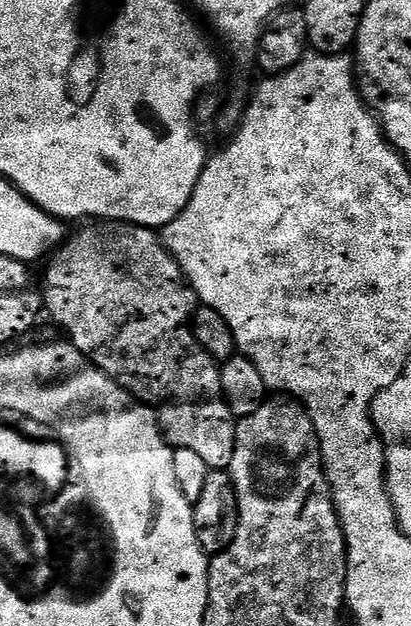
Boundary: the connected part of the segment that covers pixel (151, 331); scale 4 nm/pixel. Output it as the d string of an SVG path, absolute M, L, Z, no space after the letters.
M98 220L93 224L86 224L83 230L78 230L69 235L62 245L53 251L49 259L50 267L46 270L46 290L44 289L44 310L47 315L54 317L54 322L67 334L69 345L81 352L87 362L103 370L117 386L123 386L130 393L130 397L137 400L143 406L149 406L158 420L158 428L166 443L174 450L188 448L196 452L200 460L208 469L229 471L232 452L234 451L234 440L236 438L236 419L234 413L228 408L228 404L222 395L220 388L220 366L214 357L202 347L196 340L192 329L192 315L199 305L198 295L190 287L189 282L182 276L180 264L166 250L161 237L151 227L137 226L131 222L112 222L109 220Z

